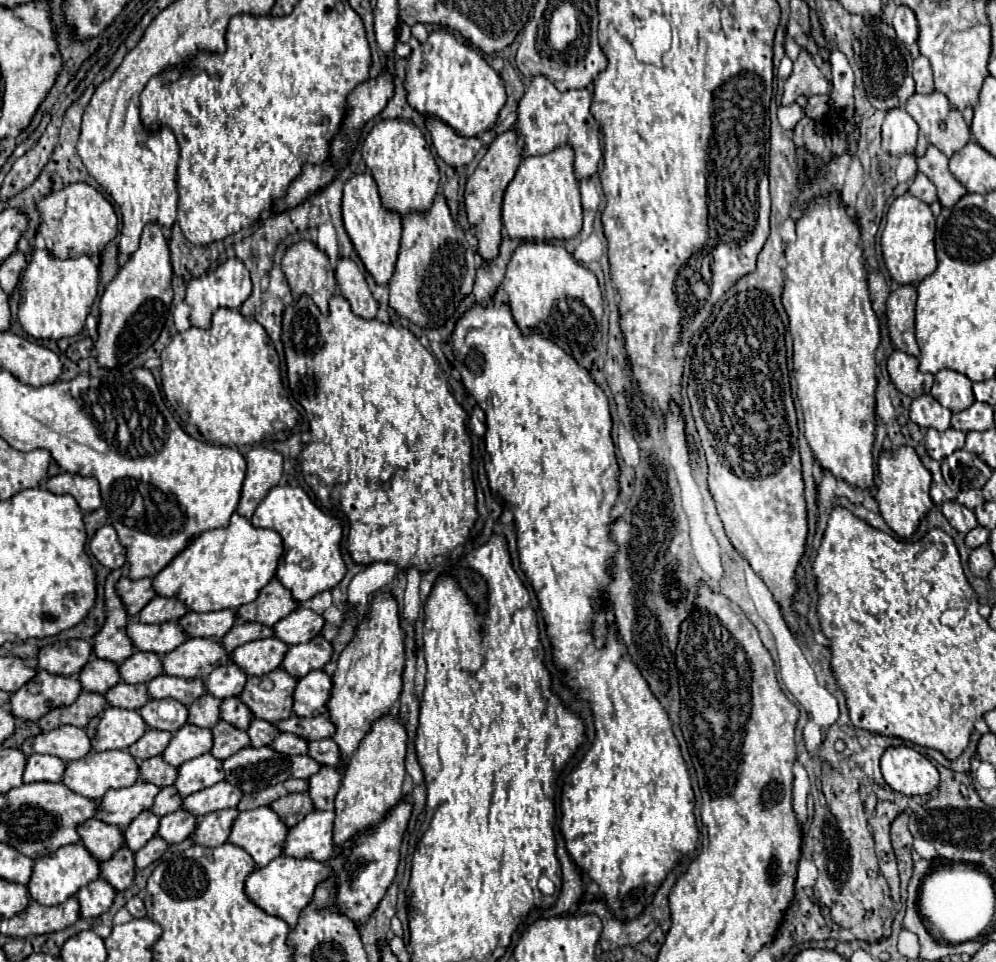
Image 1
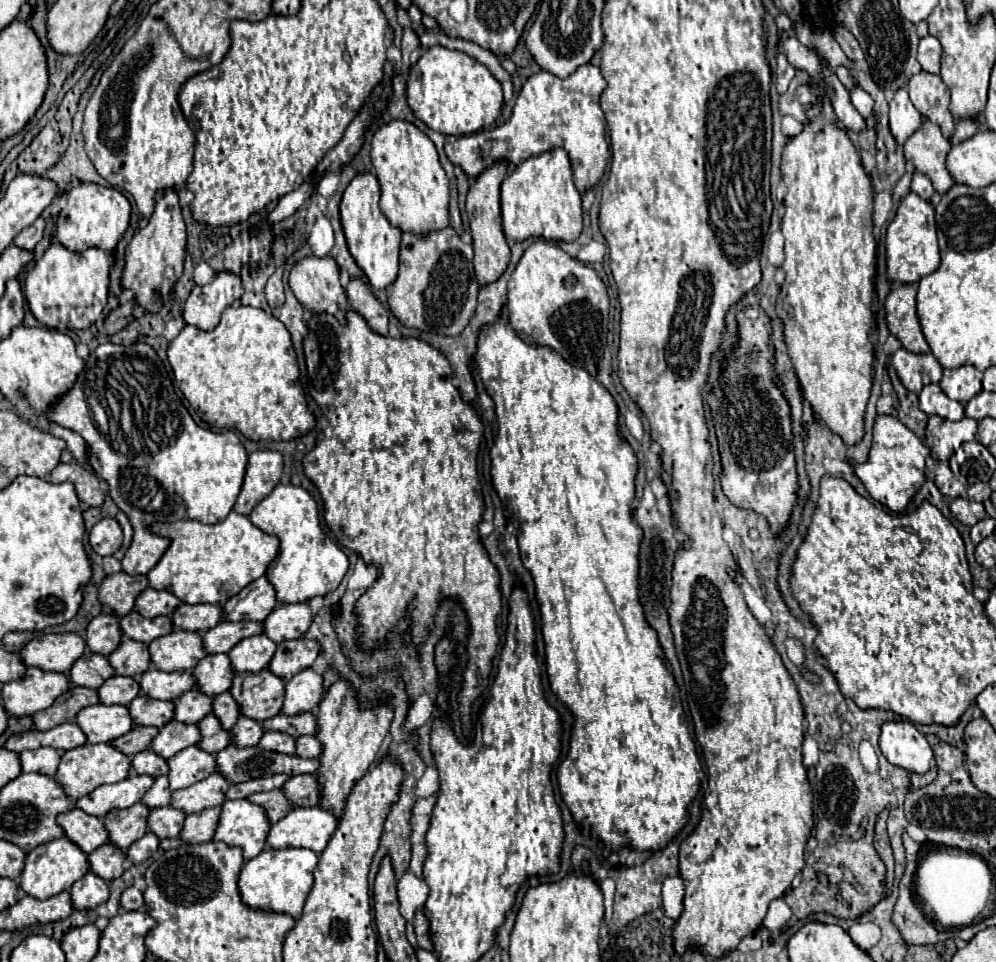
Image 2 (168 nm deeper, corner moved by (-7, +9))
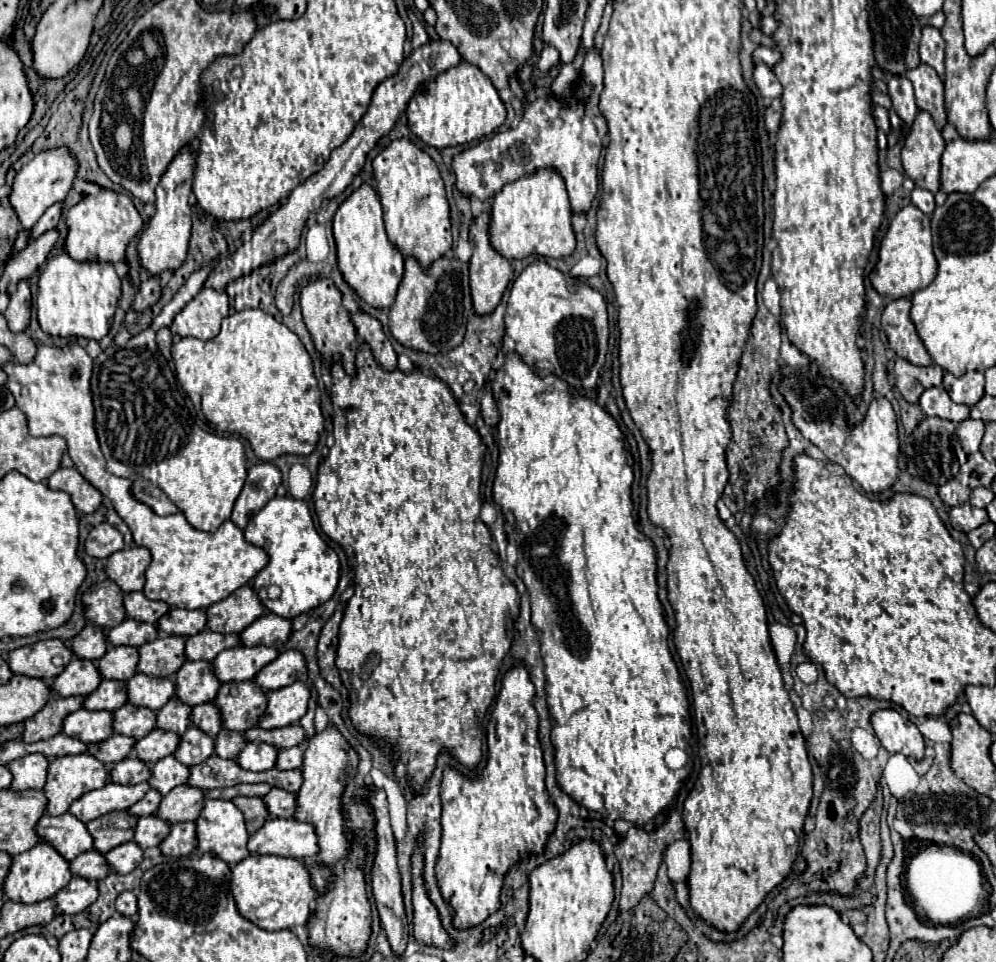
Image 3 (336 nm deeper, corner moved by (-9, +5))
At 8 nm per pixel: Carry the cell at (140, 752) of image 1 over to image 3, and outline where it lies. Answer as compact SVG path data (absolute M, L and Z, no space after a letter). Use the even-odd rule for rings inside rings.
M113 733L113 737L109 741L89 745L89 753L93 753L93 757L97 757L99 761L105 761L105 765L111 765L111 763L123 761L133 751L135 743L137 743L135 737Z

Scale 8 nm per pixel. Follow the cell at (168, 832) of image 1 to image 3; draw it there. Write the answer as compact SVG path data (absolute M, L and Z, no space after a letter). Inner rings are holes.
M155 815L139 817L135 827L135 843L139 843L143 849L159 845L167 835L171 833L171 823L165 819L159 819Z

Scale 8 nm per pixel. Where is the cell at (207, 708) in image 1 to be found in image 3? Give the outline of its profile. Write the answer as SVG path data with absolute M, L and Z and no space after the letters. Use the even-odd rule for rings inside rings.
M177 697L169 699L169 703L157 711L157 727L183 735L191 725L191 709L193 707L179 701Z

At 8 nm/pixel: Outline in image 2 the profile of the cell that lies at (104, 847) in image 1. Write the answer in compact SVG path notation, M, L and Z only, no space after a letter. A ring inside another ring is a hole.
M77 807L67 813L61 813L57 821L59 827L63 829L63 835L69 841L73 841L83 853L93 853L99 845L109 843L103 821L99 817L87 815Z

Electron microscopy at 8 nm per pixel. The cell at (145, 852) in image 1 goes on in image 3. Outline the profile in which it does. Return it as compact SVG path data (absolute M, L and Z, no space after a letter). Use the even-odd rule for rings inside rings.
M129 841L111 849L111 853L107 853L105 859L111 865L111 869L115 869L121 875L127 875L143 861L143 849L135 841Z

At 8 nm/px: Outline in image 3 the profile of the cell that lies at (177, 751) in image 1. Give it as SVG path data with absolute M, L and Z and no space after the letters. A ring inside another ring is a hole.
M153 729L147 737L137 741L135 755L139 755L139 759L145 763L157 763L163 757L173 755L175 749L179 747L179 741L181 741L181 737L173 731Z

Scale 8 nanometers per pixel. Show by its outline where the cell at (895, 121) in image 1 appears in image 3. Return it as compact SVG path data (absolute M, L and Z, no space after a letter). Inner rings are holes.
M893 77L893 79L889 79L887 87L889 87L889 97L893 101L893 109L903 119L905 129L911 129L911 125L919 113L919 109L915 105L911 81L907 77Z

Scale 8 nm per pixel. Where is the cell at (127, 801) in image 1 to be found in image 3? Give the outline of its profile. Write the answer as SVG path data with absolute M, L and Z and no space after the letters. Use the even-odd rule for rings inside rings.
M109 783L101 789L87 791L81 795L73 805L71 813L83 821L89 823L105 813L111 811L125 811L131 805L135 805L139 799L145 797L145 793L151 789L149 783L137 783L137 785L121 785L121 783Z

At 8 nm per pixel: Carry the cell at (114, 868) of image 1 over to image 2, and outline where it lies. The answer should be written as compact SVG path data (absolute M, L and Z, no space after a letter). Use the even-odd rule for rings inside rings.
M111 843L101 845L99 849L95 849L95 853L87 855L89 871L97 877L103 877L105 881L111 881L113 877L119 877L123 873L123 861L125 853Z

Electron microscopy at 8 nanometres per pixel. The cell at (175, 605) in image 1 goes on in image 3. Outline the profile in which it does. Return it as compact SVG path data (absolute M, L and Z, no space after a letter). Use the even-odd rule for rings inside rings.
M141 591L125 595L125 611L127 617L145 623L157 623L165 613L169 613L169 605L165 601L151 601Z

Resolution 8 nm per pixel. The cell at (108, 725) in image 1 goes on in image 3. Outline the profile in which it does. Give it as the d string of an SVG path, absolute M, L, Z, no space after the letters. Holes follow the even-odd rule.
M79 709L65 719L63 733L75 737L87 745L103 743L113 735L113 713L111 711L89 711Z

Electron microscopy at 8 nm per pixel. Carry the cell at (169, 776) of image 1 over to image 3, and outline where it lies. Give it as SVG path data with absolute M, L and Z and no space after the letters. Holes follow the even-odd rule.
M135 755L115 763L115 767L111 769L111 781L121 785L135 785L141 781L149 781L149 777L151 777L151 765Z

